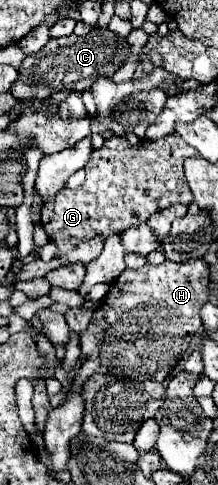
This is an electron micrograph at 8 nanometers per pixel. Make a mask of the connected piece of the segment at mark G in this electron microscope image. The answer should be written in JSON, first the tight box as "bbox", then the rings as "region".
{"bbox":[41,132,199,264],"region":[[[175,132],[165,136],[165,140],[155,140],[155,142],[141,140],[135,146],[129,144],[121,136],[113,136],[113,138],[105,140],[105,144],[99,150],[93,150],[93,156],[89,158],[89,162],[85,166],[85,170],[87,170],[85,184],[79,188],[61,190],[59,194],[53,196],[53,200],[49,200],[45,204],[45,208],[49,212],[41,212],[43,230],[47,232],[49,240],[57,244],[57,258],[61,258],[65,264],[75,264],[75,262],[89,264],[91,260],[95,260],[101,254],[105,238],[111,232],[123,232],[133,224],[141,224],[155,210],[165,208],[169,204],[191,202],[193,196],[191,196],[189,186],[183,176],[183,160],[187,156],[197,156],[197,154],[199,152],[195,148],[191,148],[189,144],[185,144],[185,140],[181,140],[181,136],[177,136]]]}

